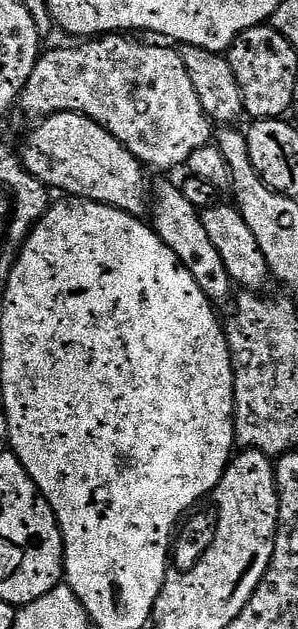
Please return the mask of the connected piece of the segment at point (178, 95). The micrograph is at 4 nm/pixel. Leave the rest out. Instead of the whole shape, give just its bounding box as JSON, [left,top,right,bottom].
[20,33,212,170]

